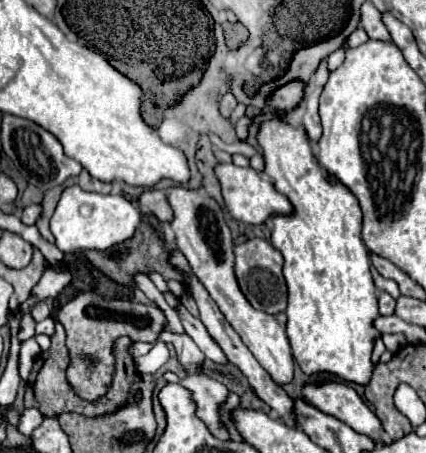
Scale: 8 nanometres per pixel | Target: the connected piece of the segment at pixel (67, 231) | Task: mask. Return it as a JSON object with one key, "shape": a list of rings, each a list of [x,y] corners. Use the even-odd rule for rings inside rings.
{"shape":[[[75,183],[65,187],[61,193],[61,199],[51,217],[51,233],[55,235],[55,245],[63,253],[73,253],[83,249],[105,251],[133,237],[139,221],[141,221],[141,215],[135,209],[135,205],[129,203],[119,193],[111,193],[111,195],[89,193]]]}

